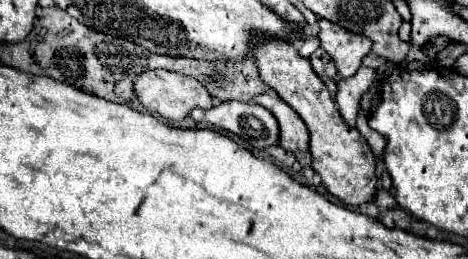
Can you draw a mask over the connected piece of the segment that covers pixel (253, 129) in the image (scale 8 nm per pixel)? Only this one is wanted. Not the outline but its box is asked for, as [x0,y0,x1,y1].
[191,101,279,149]

